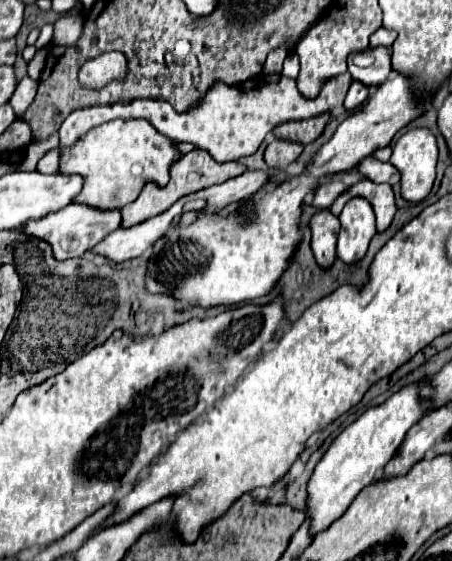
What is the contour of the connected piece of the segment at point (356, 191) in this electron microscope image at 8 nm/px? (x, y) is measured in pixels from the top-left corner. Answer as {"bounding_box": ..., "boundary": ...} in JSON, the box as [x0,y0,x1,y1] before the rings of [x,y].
{"bounding_box":[331,179,397,231],"boundary":[[[359,179],[355,185],[351,185],[347,191],[343,191],[335,203],[331,205],[331,211],[335,215],[341,213],[343,205],[351,199],[351,197],[365,197],[369,199],[369,203],[373,205],[375,209],[375,215],[377,215],[377,231],[385,231],[389,225],[391,225],[391,219],[397,211],[397,205],[395,205],[395,193],[393,193],[393,187],[387,185],[387,183],[371,183],[371,179]]]}

